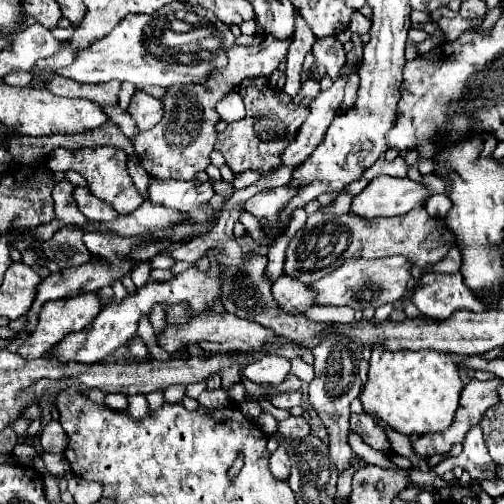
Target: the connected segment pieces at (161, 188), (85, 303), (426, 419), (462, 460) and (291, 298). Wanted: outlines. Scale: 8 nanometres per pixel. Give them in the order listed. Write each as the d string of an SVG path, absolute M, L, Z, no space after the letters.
M150 179L150 201L166 207L174 207L180 211L196 211L198 207L206 207L214 197L214 187L206 181L158 181Z
M88 293L88 295L74 295L70 299L58 299L58 301L48 301L44 303L42 311L40 311L40 321L38 327L28 335L28 339L22 343L22 347L18 349L18 355L22 355L24 359L38 359L40 355L46 355L46 351L50 351L58 341L62 341L68 333L74 331L82 331L92 319L96 319L98 311L100 311L100 299L96 297L96 293Z
M372 347L368 381L360 393L366 413L376 413L402 435L444 431L454 419L462 393L462 379L454 355L440 351L386 351Z
M472 427L466 433L466 439L462 445L464 445L464 449L458 457L441 461L432 469L432 472L442 477L446 471L462 467L464 471L468 471L472 475L472 479L478 479L478 481L492 479L496 475L496 463L490 459L488 451L486 451L486 445L482 439L482 429Z
M280 275L274 285L272 293L278 305L286 311L306 311L314 303L314 291L310 291L312 285L298 283L298 279L290 279L288 275Z

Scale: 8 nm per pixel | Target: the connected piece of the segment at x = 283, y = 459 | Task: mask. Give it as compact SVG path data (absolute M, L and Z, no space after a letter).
M278 447L276 453L270 457L270 473L276 479L288 479L288 475L290 475L290 461L282 447Z

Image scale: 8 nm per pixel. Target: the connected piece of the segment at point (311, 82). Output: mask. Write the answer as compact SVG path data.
M310 70L307 72L308 80L302 85L301 90L293 98L295 104L301 103L302 99L307 96L316 98L320 92L320 83L310 76Z

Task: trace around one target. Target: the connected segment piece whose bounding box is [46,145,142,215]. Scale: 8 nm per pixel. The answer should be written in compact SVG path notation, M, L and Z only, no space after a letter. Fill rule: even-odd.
M102 145L102 147L82 147L82 149L52 149L46 157L46 165L52 167L52 171L76 171L80 173L86 183L88 189L102 201L110 203L118 213L126 215L132 213L140 203L142 197L136 189L136 185L132 183L132 177L128 175L128 157L122 149L110 147L110 145Z

